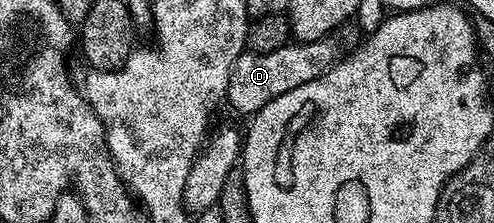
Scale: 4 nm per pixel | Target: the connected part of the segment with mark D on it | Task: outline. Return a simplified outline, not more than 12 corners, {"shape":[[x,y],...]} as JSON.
{"shape":[[347,22],[272,54],[243,51],[225,99],[253,114],[320,78],[364,39]]}

